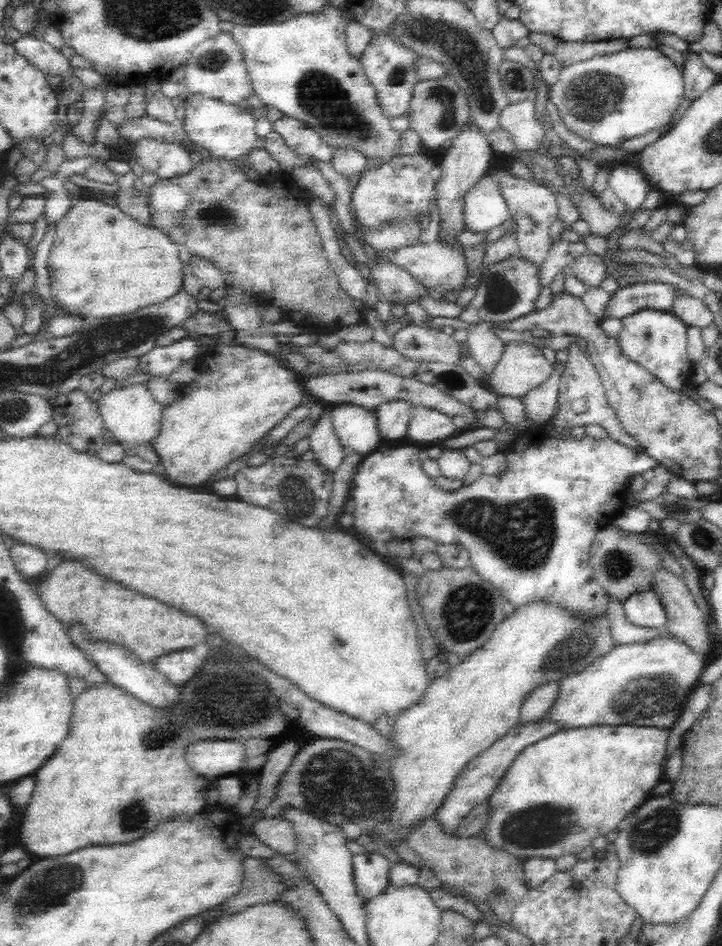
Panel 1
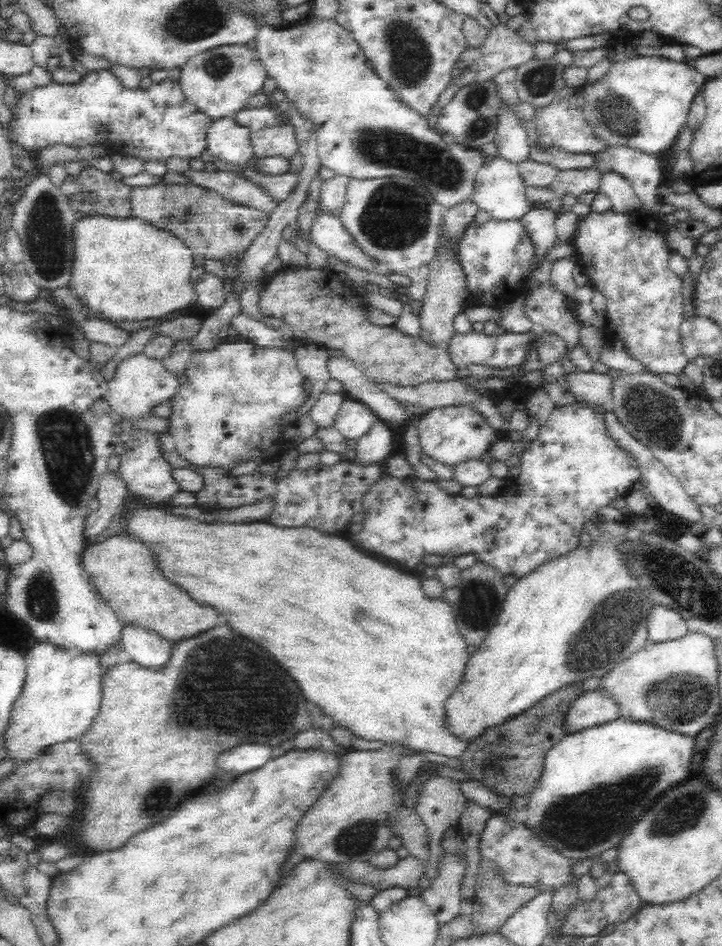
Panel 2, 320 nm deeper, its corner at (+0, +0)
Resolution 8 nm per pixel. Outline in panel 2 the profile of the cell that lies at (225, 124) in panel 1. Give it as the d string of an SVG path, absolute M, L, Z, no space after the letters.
M235 117L211 119L206 130L206 146L214 156L228 162L248 162L253 150L251 129L238 123Z

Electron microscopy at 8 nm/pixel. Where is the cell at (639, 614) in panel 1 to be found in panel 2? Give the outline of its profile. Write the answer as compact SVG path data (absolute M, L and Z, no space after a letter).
M652 606L646 618L647 640L650 642L664 642L680 638L687 632L687 626L680 614L666 606Z

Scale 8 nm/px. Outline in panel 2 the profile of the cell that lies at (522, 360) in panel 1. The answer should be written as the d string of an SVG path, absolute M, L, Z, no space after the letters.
M580 371L565 373L566 390L576 397L577 403L593 406L594 404L609 404L611 380L609 374L595 371Z

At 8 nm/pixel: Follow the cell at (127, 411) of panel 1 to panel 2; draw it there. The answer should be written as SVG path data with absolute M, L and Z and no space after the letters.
M138 353L118 364L115 375L108 382L105 397L117 416L128 422L136 422L154 415L153 410L164 400L173 399L180 392L181 386L182 383L178 381L176 375L164 370L160 359L148 358Z

